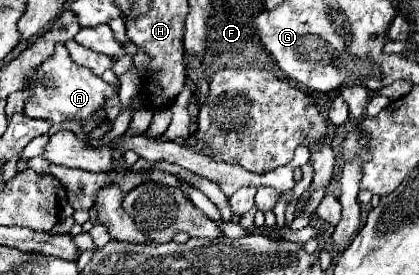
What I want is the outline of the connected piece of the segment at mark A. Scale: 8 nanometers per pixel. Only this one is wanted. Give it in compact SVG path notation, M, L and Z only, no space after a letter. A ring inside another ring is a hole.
M57 45L55 47L55 55L43 63L41 71L49 77L47 85L29 85L31 89L31 99L25 105L25 115L33 117L33 119L45 119L53 125L61 125L63 121L75 119L75 121L85 121L85 119L93 119L93 115L97 111L101 111L107 103L107 99L111 99L117 93L117 87L105 83L99 75L93 75L87 67L77 65L65 45Z

